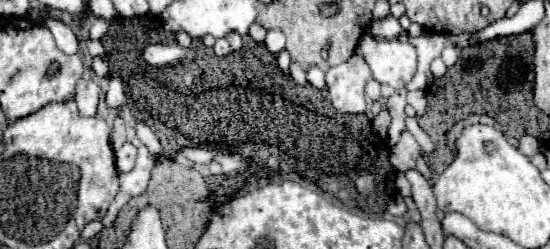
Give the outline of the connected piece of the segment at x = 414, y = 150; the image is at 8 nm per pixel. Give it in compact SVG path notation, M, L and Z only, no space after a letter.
M404 131L400 141L392 147L392 153L390 153L392 167L404 173L404 171L416 167L418 157L420 157L420 145L416 143L416 139L408 131Z

